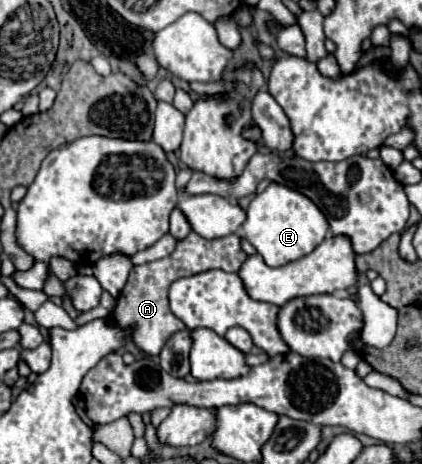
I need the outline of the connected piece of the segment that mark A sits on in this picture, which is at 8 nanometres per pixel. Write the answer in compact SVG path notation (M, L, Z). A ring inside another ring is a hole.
M190 232L186 240L176 244L176 250L160 260L146 262L142 266L134 266L130 270L128 282L122 294L116 300L116 308L112 312L116 324L120 328L130 328L130 340L138 346L140 352L146 356L158 356L164 348L166 340L174 334L184 330L186 326L178 320L168 308L168 288L174 280L200 274L206 270L224 270L224 272L238 272L240 264L246 260L246 252L240 248L240 234L230 234L216 240L206 240L196 232Z

